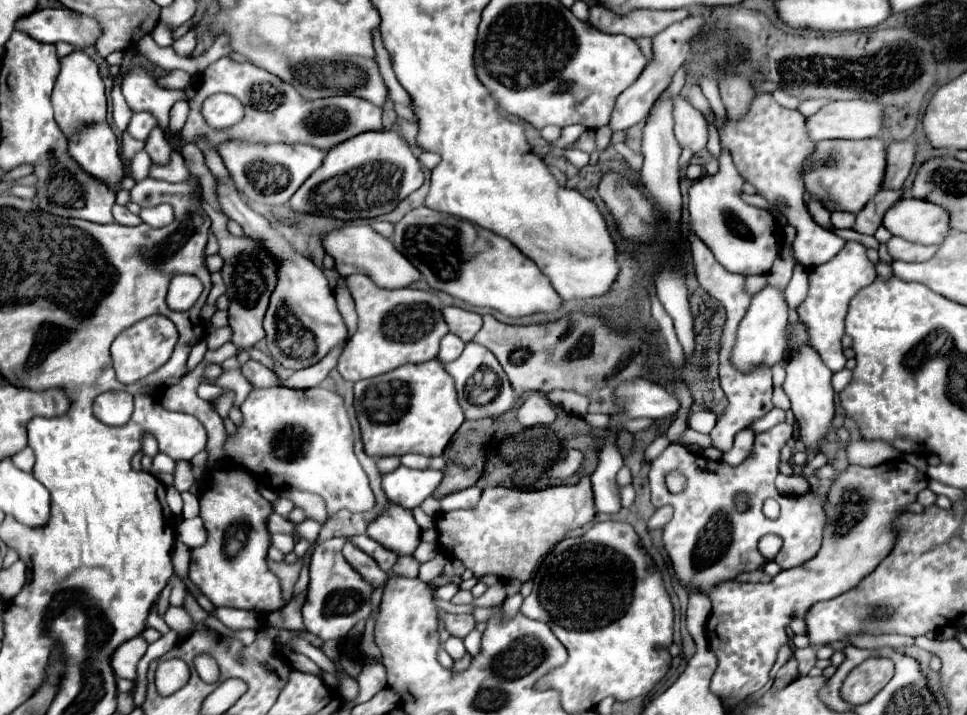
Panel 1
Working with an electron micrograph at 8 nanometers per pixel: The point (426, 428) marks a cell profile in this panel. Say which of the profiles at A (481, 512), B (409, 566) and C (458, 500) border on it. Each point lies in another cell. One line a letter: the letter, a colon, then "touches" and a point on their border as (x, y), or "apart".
A: apart
B: apart
C: apart

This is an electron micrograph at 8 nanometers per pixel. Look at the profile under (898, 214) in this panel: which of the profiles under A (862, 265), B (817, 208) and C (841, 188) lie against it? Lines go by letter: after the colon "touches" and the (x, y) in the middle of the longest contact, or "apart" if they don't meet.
A: apart
B: apart
C: apart

